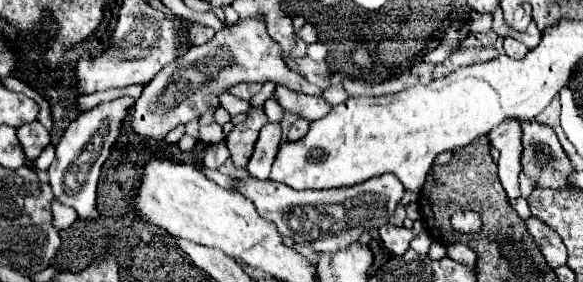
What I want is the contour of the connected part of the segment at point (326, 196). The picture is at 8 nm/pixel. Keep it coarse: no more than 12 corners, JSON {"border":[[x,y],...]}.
{"border":[[394,174],[334,190],[246,178],[240,194],[282,236],[338,252],[388,224]]}

